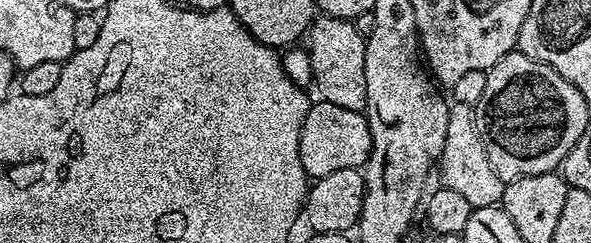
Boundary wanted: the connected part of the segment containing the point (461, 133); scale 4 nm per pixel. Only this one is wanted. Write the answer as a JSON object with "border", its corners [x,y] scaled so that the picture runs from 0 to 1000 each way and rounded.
{"border":[[[765,424],[758,436],[758,535],[755,539],[755,605],[748,605],[748,638],[741,667],[741,716],[745,712],[743,757],[750,774],[770,786],[775,802],[788,815],[800,860],[809,852],[829,852],[846,844],[853,823],[854,745],[846,733],[843,704],[829,687],[829,654],[822,638],[822,605],[816,588],[816,556],[805,519],[805,453],[788,424]]]}

